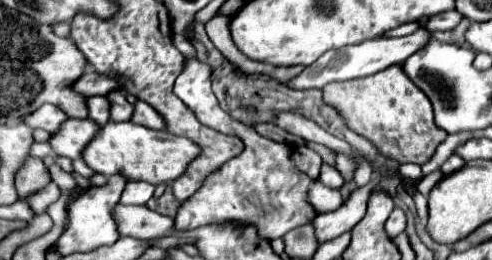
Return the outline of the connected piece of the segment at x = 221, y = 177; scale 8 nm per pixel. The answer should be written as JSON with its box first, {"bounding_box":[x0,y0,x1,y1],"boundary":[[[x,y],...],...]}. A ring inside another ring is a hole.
{"bounding_box":[175,59,317,239],"boundary":[[[187,59],[183,73],[175,81],[175,95],[185,99],[185,103],[193,109],[193,113],[201,119],[203,125],[213,127],[221,133],[241,137],[245,149],[241,151],[239,157],[229,159],[219,169],[215,169],[215,173],[205,177],[203,185],[191,195],[191,199],[181,203],[175,217],[175,228],[186,231],[209,223],[241,221],[257,225],[259,235],[265,239],[279,239],[295,227],[313,223],[317,211],[307,201],[307,193],[317,179],[311,179],[309,175],[295,169],[291,161],[293,149],[287,143],[261,137],[253,127],[239,123],[231,119],[227,113],[223,113],[211,91],[209,79],[211,79],[209,65],[197,59]],[[179,83],[185,83],[185,87],[181,87]],[[207,93],[213,97],[207,99]]]}

